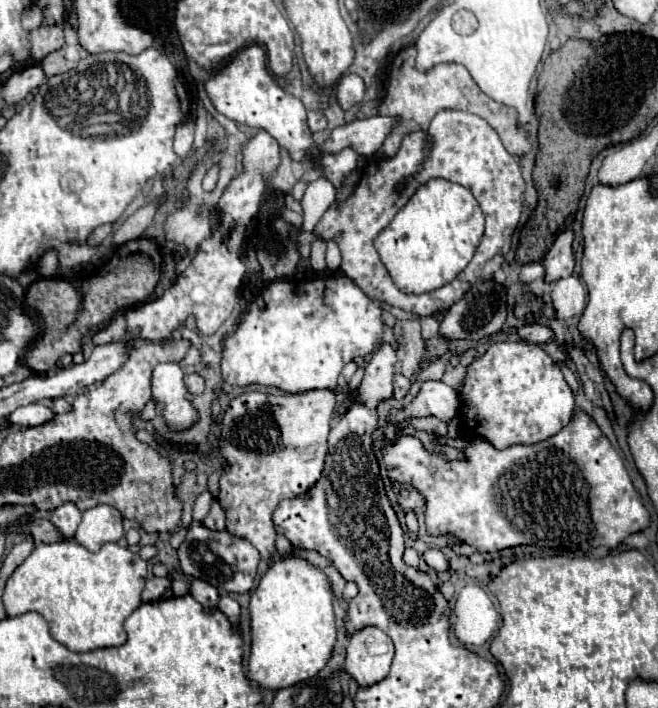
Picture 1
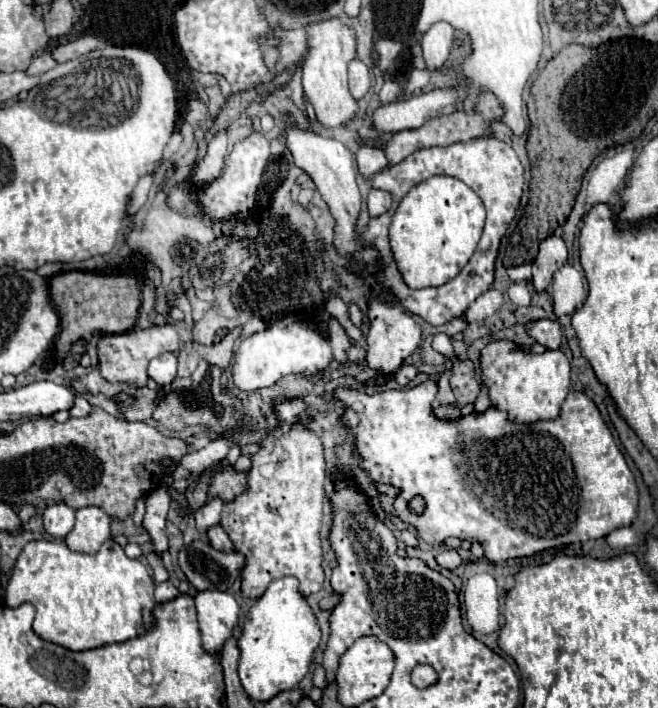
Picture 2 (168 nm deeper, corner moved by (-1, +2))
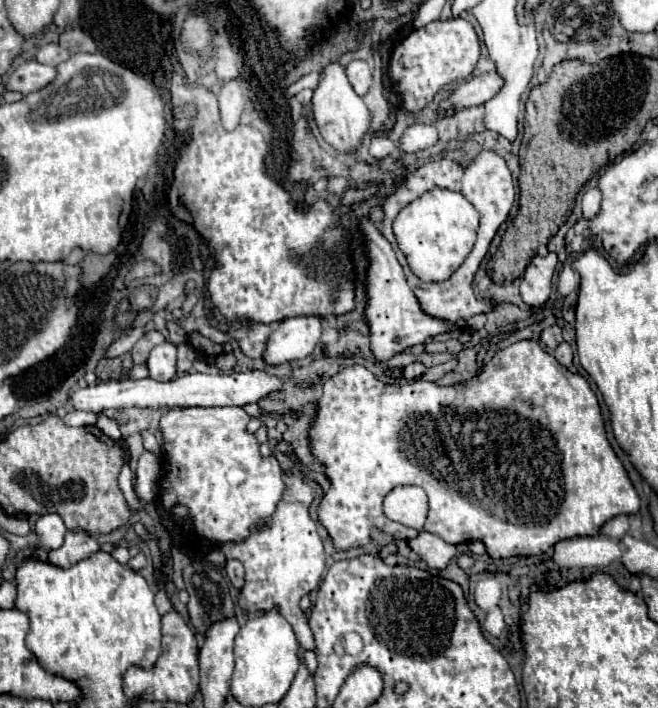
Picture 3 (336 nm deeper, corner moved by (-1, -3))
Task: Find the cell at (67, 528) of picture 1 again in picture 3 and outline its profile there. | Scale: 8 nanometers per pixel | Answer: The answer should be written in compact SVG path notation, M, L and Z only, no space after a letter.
M52 513L52 515L42 515L36 521L36 535L38 535L38 547L42 547L44 551L52 551L58 549L64 543L64 535L66 535L66 525L62 521L60 515Z

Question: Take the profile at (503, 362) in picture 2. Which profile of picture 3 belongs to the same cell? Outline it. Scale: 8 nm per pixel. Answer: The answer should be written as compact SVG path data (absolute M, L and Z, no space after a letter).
M564 341L564 343L560 343L558 347L556 347L556 351L554 351L554 357L562 363L562 365L566 365L566 367L572 367L572 347Z

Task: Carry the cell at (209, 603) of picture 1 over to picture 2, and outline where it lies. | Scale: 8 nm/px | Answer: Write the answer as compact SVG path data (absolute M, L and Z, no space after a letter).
M202 590L194 596L198 622L202 632L204 650L216 652L222 650L222 642L230 638L238 624L238 604L228 592Z

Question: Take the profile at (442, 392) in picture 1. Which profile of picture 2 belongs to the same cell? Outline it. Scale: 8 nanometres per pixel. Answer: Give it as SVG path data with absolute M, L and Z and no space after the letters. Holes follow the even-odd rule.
M426 380L410 390L388 390L372 396L348 388L336 392L346 406L342 422L346 422L356 436L364 472L378 482L402 488L402 494L394 502L394 510L406 524L412 524L418 530L418 536L428 544L442 544L446 538L456 536L460 540L478 542L490 562L504 562L508 558L532 556L546 548L600 540L616 528L634 522L638 508L634 474L598 408L586 394L570 392L562 404L560 418L554 422L514 424L508 422L504 414L504 430L502 412L494 408L488 408L482 416L468 414L456 422L434 418L430 406L436 394L436 380ZM462 460L466 460L466 474L458 474L456 468L458 464L464 464ZM414 496L422 496L426 502L422 514L412 514L408 508L408 502Z

